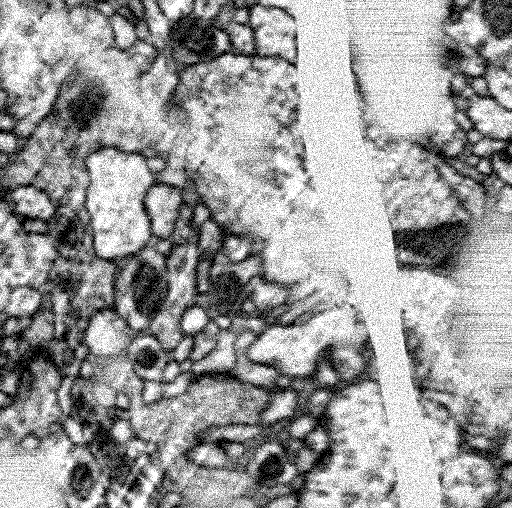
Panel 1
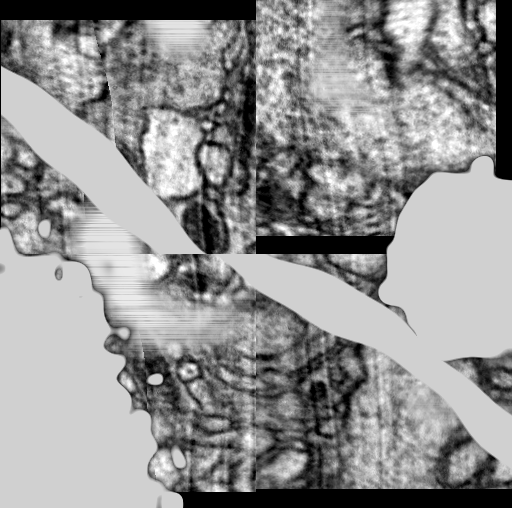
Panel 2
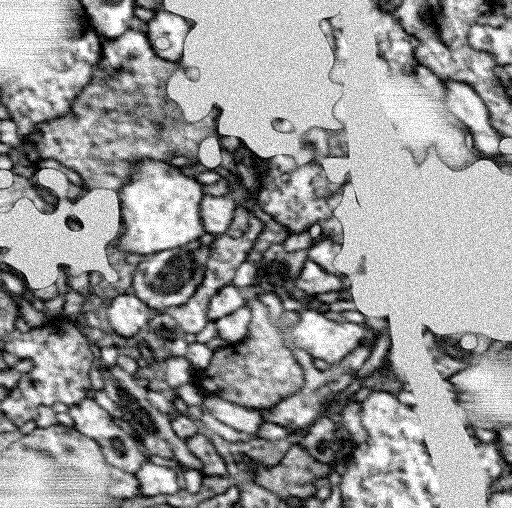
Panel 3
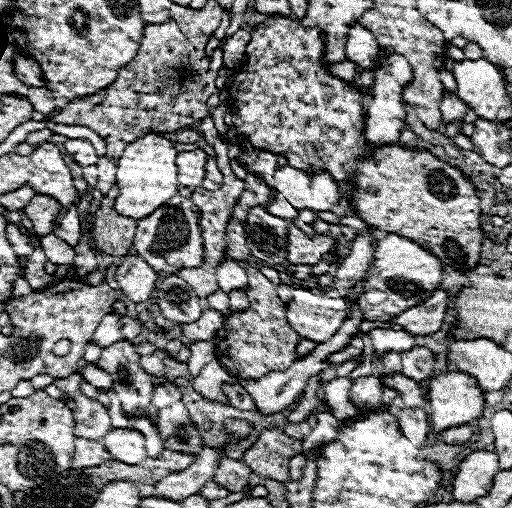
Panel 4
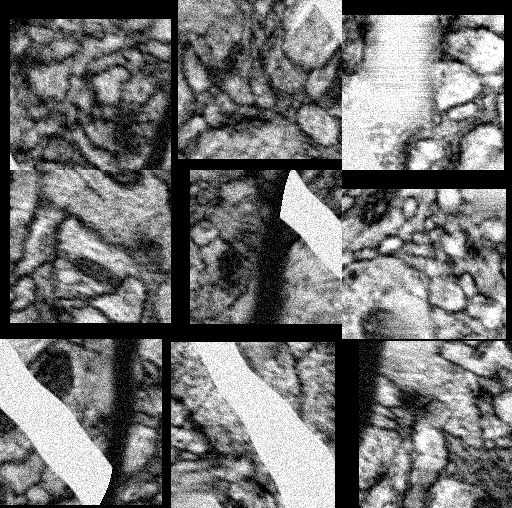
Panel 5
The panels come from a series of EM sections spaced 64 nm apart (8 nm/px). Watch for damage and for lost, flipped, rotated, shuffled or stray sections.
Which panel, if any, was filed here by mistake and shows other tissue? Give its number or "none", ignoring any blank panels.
none

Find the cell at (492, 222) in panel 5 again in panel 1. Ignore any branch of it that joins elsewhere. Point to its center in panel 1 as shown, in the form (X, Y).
(123, 431)

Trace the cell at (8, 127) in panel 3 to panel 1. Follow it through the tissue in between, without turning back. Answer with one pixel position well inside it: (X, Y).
(5, 143)

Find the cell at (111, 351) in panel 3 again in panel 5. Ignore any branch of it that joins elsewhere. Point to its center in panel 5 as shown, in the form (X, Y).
(448, 197)

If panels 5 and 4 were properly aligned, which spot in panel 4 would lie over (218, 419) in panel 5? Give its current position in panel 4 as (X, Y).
(66, 75)

